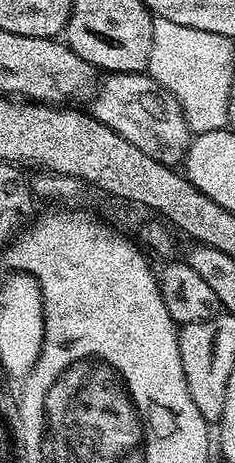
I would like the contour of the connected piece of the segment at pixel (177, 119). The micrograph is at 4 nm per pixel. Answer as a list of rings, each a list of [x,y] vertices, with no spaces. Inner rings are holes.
[[[114,72],[99,81],[98,91],[91,97],[90,114],[98,122],[110,126],[126,142],[150,154],[158,162],[176,166],[188,152],[190,133],[182,114],[182,106],[153,76],[144,72]]]

